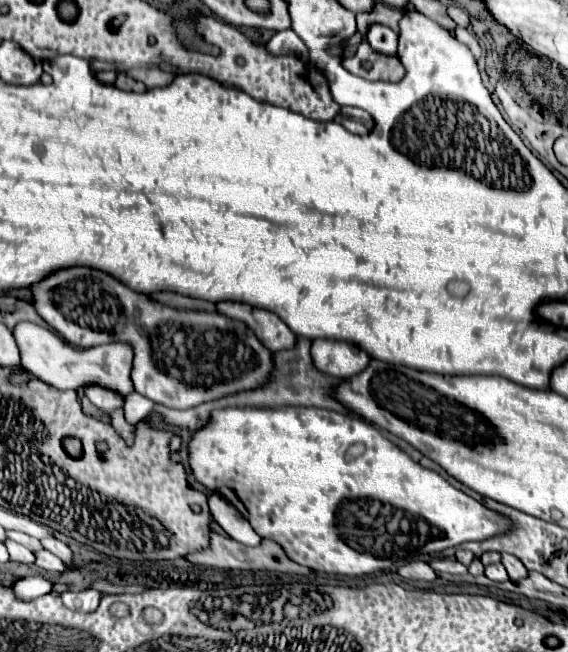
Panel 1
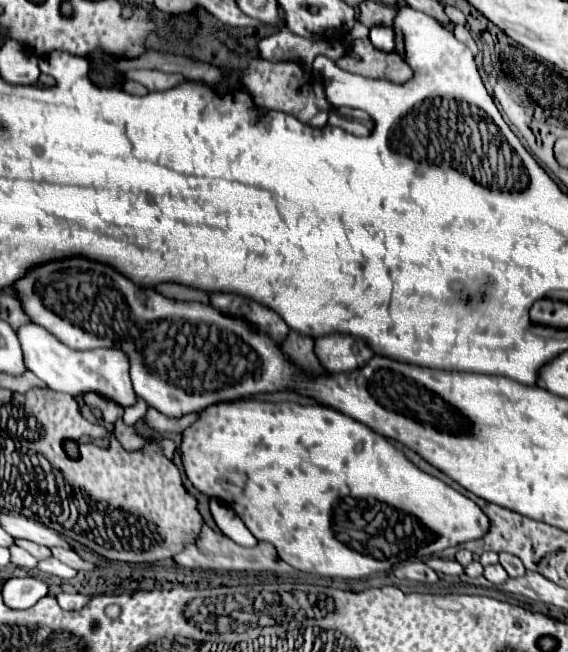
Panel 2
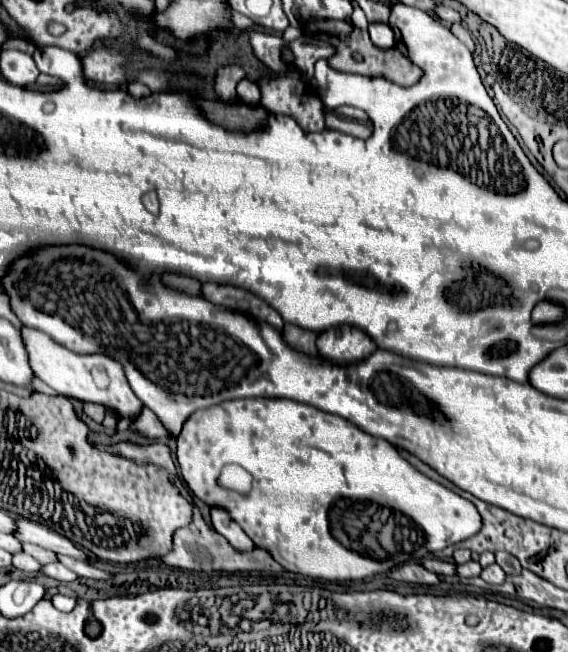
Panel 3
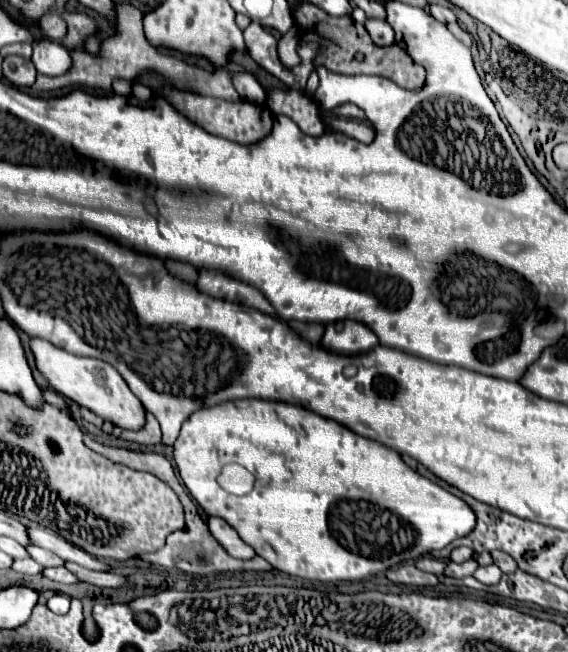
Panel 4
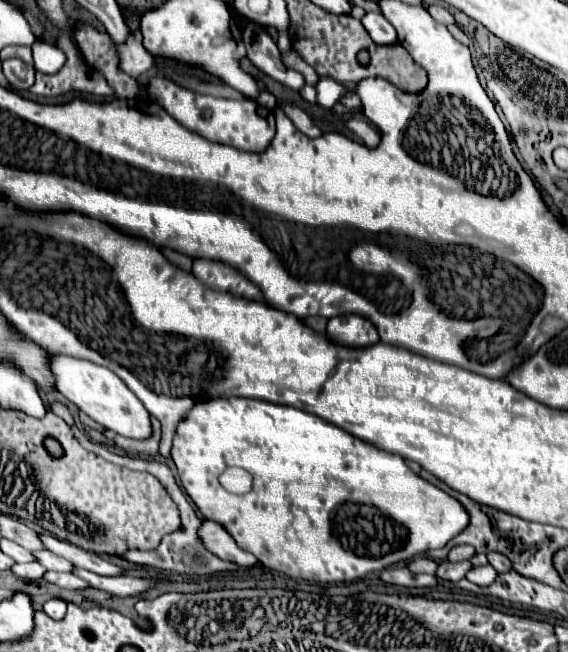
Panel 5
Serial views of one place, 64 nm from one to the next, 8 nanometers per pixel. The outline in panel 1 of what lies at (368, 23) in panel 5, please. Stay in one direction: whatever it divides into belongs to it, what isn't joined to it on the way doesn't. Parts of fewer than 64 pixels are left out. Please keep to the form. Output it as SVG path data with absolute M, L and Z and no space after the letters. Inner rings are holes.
M372 24L366 32L366 40L372 46L372 50L386 54L386 56L394 56L396 48L398 48L398 34L392 32L388 26L384 24Z

